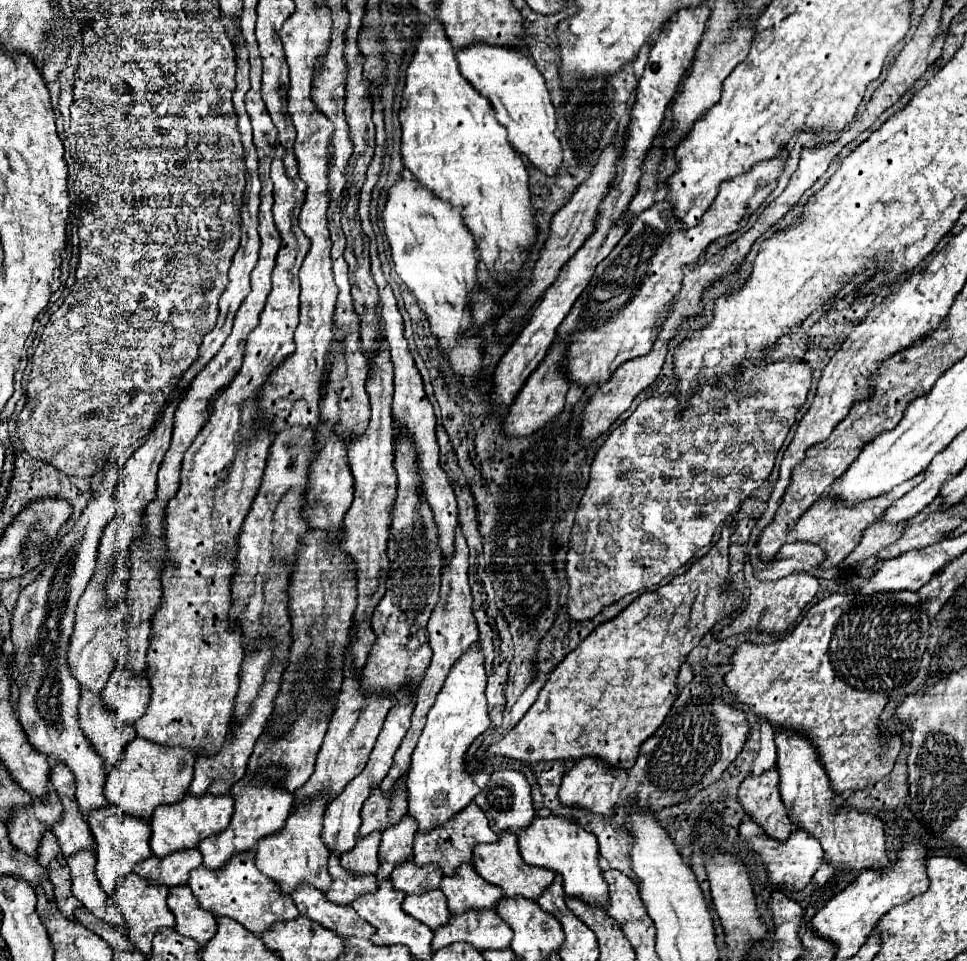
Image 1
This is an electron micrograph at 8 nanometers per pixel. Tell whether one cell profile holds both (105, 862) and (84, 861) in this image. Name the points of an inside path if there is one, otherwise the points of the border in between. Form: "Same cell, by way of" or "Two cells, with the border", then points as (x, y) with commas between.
Two cells, with the border (94, 849), (96, 858), (96, 877), (98, 878), (100, 887), (106, 892), (106, 895), (114, 899)

